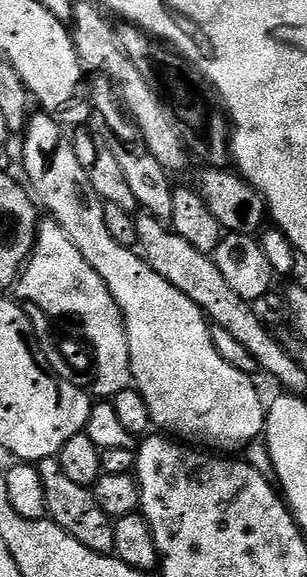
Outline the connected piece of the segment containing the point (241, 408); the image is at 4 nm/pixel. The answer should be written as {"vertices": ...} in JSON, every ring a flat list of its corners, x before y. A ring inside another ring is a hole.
{"vertices":[[38,112,31,116,24,140,26,142,22,145,20,165,26,168,25,180,33,196,45,212,46,209,50,212,47,214,57,221,59,227,68,235,68,239,72,239,80,255,88,259,96,275,104,279,112,299,116,299,120,307,122,318,126,320,132,385,141,393,144,403,148,403,148,411,152,415,154,425,191,446,205,447,210,451,234,451,230,449,238,449,241,445,246,447,257,442,263,436,266,427,267,406,264,401,262,405,262,397,254,386,253,376,232,367,226,362,224,355,220,355,214,342,211,322,202,308,192,303,188,295,176,291,176,287,172,287,168,279,156,275,146,258,135,252,131,246,121,245,116,243,116,239,112,239,112,231,108,231,108,223,104,223,106,205,102,196,92,187,84,167,80,167,73,140,69,136,62,137,61,127,48,114]]}

